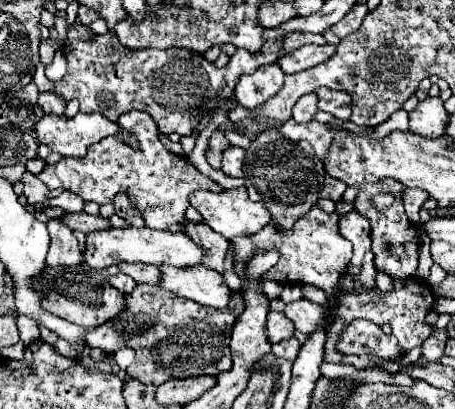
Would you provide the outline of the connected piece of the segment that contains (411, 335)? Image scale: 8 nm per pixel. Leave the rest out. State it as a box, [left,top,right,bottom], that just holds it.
[325,277,433,369]

